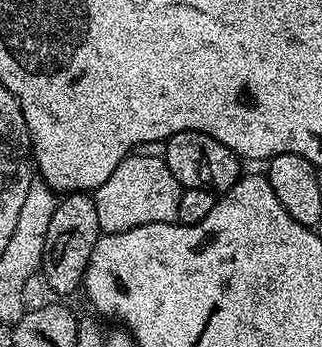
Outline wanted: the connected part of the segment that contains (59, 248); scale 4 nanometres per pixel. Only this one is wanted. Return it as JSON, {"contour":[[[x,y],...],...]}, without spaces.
{"contour":[[[67,193],[57,202],[53,217],[50,218],[49,231],[45,236],[41,278],[56,291],[56,296],[67,297],[83,286],[83,278],[90,268],[90,254],[98,247],[101,236],[97,221],[97,205],[87,193]]]}

